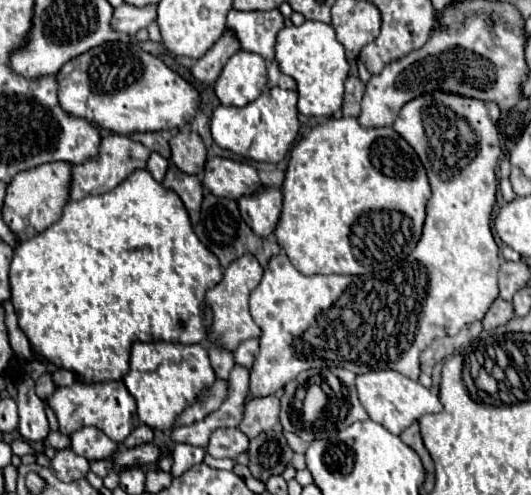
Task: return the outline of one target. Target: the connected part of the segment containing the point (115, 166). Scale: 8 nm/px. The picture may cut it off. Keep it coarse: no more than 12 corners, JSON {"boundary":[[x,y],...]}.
{"boundary":[[126,135],[102,137],[98,157],[74,165],[70,199],[112,191],[148,147]]}

